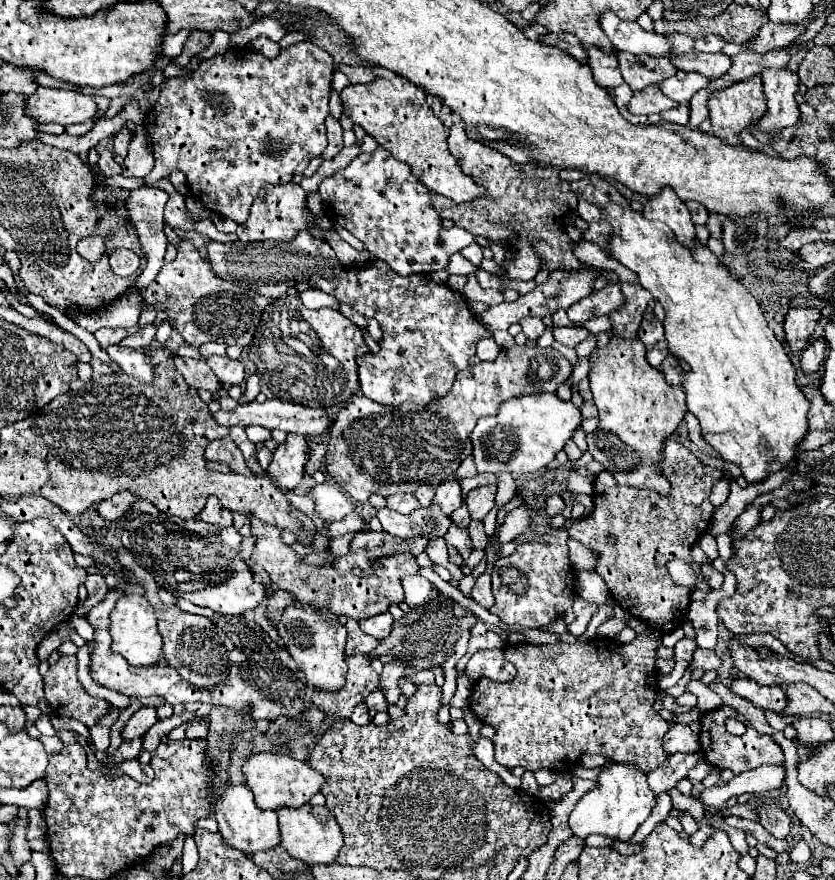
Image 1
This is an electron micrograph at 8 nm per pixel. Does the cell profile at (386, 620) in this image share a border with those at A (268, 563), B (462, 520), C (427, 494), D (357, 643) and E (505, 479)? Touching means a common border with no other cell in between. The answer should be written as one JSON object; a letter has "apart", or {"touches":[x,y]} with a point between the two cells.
{"A":{"touches":[372,615]},"B":"apart","C":"apart","D":{"touches":[366,633]},"E":"apart"}

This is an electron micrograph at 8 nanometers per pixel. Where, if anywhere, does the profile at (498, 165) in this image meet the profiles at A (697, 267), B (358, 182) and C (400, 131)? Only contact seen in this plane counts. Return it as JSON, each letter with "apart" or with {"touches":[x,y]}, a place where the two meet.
{"A":{"touches":[575,195]},"B":{"touches":[465,229]},"C":{"touches":[461,169]}}

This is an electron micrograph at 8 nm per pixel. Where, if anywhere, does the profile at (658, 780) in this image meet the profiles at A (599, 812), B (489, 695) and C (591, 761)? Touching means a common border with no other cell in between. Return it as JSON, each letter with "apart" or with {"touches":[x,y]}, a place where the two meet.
{"A":{"touches":[649,786]},"B":{"touches":[659,764]},"C":"apart"}

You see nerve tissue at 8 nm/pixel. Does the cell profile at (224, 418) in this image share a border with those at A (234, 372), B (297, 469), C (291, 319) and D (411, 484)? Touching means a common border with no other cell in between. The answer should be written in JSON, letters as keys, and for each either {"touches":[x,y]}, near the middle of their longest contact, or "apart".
{"A":"apart","B":{"touches":[296,433]},"C":{"touches":[298,403]},"D":{"touches":[330,425]}}

